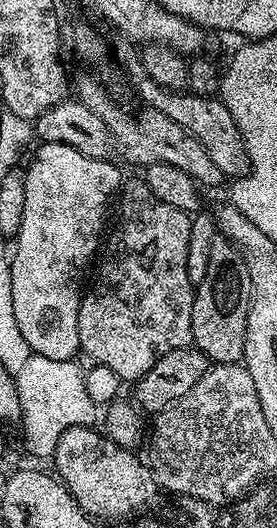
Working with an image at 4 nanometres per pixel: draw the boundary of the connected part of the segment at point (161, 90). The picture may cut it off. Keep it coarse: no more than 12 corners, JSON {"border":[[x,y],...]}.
{"border":[[140,79],[142,105],[201,140],[228,179],[251,169],[243,137],[218,97]]}

